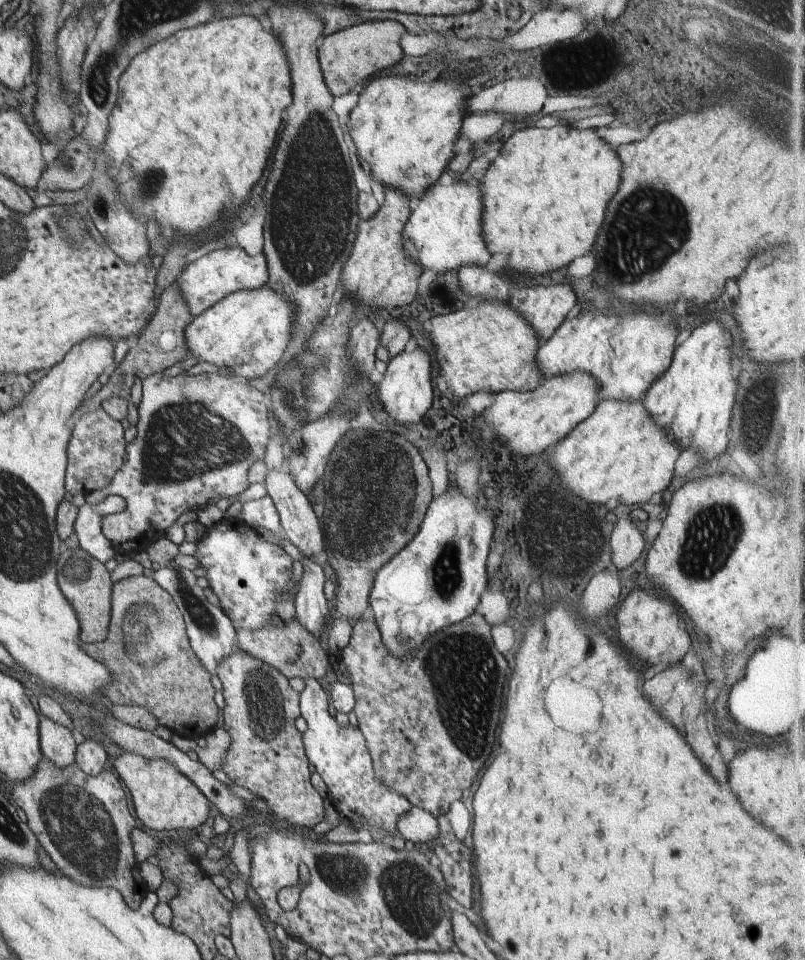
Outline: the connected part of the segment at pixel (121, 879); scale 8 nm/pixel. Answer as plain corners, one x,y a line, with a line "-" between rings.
42,758
31,779
26,783
15,783
13,799
26,813
30,830
62,874
80,886
118,890
132,910
138,910
142,906
141,902
148,890
141,879
139,863
134,858
130,840
130,832
136,828
136,818
130,814
126,792
113,773
104,769
98,776
88,776
76,763
61,769
48,759

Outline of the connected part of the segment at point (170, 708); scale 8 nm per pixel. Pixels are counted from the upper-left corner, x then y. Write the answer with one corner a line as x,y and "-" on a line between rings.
140,575
114,583
107,639
100,643
80,642
79,647
112,674
111,681
101,690
106,703
144,707
155,716
158,725
186,738
205,736
216,727
219,708
214,701
216,690
210,681
212,675
201,665
189,645
187,628
176,602
154,578

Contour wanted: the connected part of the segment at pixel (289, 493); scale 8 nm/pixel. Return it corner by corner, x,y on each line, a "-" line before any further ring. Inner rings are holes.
285,469
269,470
264,483
267,494
275,504
284,536
300,550
306,559
316,563
320,552
324,552
324,535
323,530
320,529
319,518
316,516
308,497
298,488
294,480
291,480
289,472

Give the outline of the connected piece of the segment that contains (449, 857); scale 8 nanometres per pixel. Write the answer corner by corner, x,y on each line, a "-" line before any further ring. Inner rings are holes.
446,815
438,818
441,834
432,844
436,856
441,860
439,866
449,895
464,908
472,906
472,848
459,841
450,828

